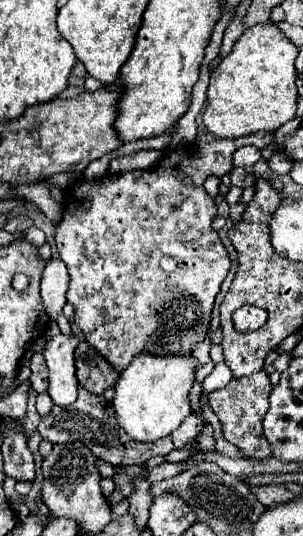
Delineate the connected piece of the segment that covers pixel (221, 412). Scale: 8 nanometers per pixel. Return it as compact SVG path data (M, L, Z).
M258 371L250 377L232 379L224 389L212 391L208 395L208 403L222 425L222 437L228 443L232 443L234 447L238 447L244 457L250 457L250 459L272 457L270 455L270 443L262 431L262 419L268 411L270 391L272 391L272 383L270 383L268 375L264 371Z

